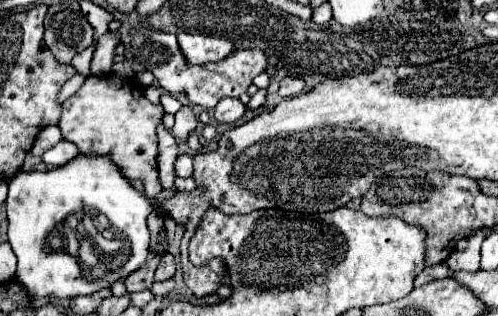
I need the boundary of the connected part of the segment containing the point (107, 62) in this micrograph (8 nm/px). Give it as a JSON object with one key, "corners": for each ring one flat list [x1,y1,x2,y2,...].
{"corners":[[107,32,107,34,103,34,97,40,93,62,91,62,91,74,93,76,101,76,101,74,109,74,111,72,117,44,119,44,119,36,113,34,113,32]]}

